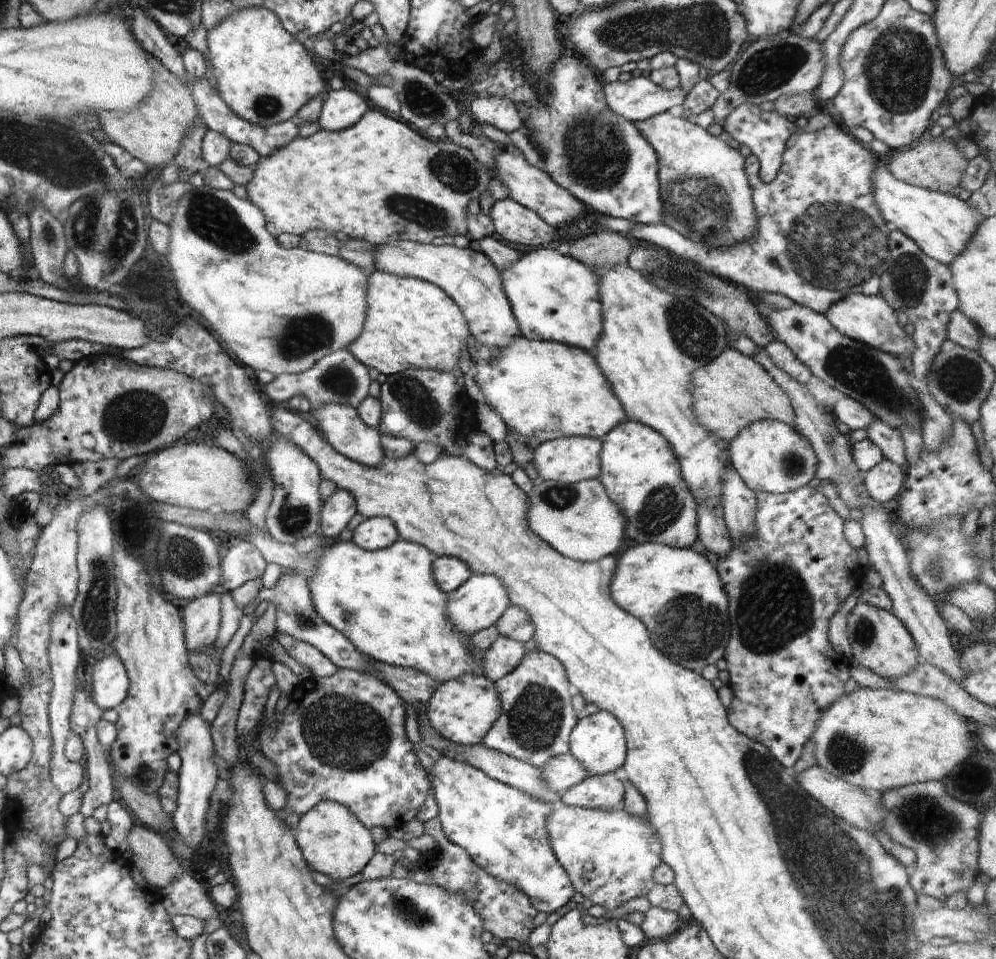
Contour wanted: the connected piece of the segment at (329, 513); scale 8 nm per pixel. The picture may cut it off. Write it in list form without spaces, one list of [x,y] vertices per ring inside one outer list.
[[[336,488],[321,508],[321,528],[320,535],[323,538],[336,538],[347,528],[348,522],[357,513],[357,504],[354,496],[348,490]]]

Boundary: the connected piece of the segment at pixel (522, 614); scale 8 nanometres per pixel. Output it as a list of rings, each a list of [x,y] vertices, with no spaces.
[[[510,605],[500,616],[496,628],[498,628],[500,636],[506,636],[506,638],[522,642],[522,644],[532,640],[534,636],[534,625],[528,612],[514,605]]]

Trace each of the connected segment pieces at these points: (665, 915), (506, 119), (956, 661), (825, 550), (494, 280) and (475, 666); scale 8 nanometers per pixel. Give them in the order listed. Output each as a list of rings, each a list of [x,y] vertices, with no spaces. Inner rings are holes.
[[[651,907],[644,912],[644,920],[639,924],[648,939],[664,940],[680,930],[680,916],[677,912]]]
[[[500,96],[477,97],[471,103],[471,110],[479,124],[489,124],[508,134],[523,126],[516,104],[506,96],[504,98]]]
[[[872,504],[864,506],[861,513],[862,514],[860,514],[860,516],[862,516],[862,518],[860,518],[860,525],[862,526],[862,530],[866,538],[864,545],[868,552],[869,566],[874,568],[874,570],[880,574],[883,582],[881,586],[888,593],[890,600],[892,600],[893,613],[902,621],[902,624],[906,626],[908,632],[910,632],[912,638],[914,638],[916,648],[918,648],[918,652],[920,652],[920,657],[923,659],[923,662],[936,666],[938,670],[942,670],[944,674],[948,674],[954,682],[958,682],[959,685],[962,685],[962,680],[964,680],[964,670],[962,670],[961,665],[961,654],[958,650],[956,650],[956,648],[954,648],[950,641],[951,631],[948,629],[948,622],[940,614],[936,600],[932,600],[932,598],[924,592],[924,588],[916,582],[916,578],[912,576],[905,545],[903,542],[900,542],[896,536],[894,536],[894,532],[890,532],[890,530],[892,530],[892,528],[890,528],[890,522],[888,522],[891,518],[890,514],[886,513],[885,509],[878,508],[878,506],[874,508]]]
[[[806,485],[784,494],[759,492],[756,500],[752,538],[746,544],[733,542],[730,554],[716,562],[728,596],[732,626],[723,656],[729,673],[728,685],[734,692],[727,716],[740,734],[763,744],[780,764],[792,769],[804,744],[812,738],[822,712],[846,696],[844,686],[850,679],[850,666],[841,662],[841,656],[835,655],[829,645],[828,626],[840,606],[854,590],[861,588],[866,568],[858,560],[858,550],[845,540],[845,522],[820,489]]]
[[[398,240],[376,246],[374,268],[378,272],[419,278],[441,288],[462,311],[468,330],[478,344],[484,346],[508,346],[514,338],[522,336],[520,326],[506,298],[500,271],[480,250],[459,249],[456,245],[425,245],[416,241]]]
[[[404,539],[396,540],[386,550],[373,551],[360,548],[353,540],[341,540],[322,552],[314,574],[307,579],[308,588],[318,616],[342,632],[358,648],[358,652],[370,659],[392,666],[414,668],[434,680],[440,680],[440,683],[470,672],[482,675],[483,656],[472,654],[469,636],[458,632],[446,616],[448,593],[438,588],[432,576],[433,562],[434,556],[426,550],[426,546]]]

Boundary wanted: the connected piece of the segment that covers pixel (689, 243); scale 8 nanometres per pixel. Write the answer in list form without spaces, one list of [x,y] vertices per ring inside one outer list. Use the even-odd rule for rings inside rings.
[[[832,123],[815,132],[792,133],[790,143],[782,154],[778,176],[772,182],[764,182],[760,178],[760,165],[756,155],[750,154],[745,160],[744,170],[758,216],[758,232],[750,240],[738,242],[732,248],[706,250],[702,244],[696,244],[694,240],[678,234],[662,223],[637,223],[630,230],[630,237],[656,248],[660,246],[680,258],[694,260],[704,270],[742,286],[746,291],[782,294],[798,306],[806,306],[818,314],[826,314],[832,304],[852,293],[878,295],[880,277],[890,262],[888,240],[892,228],[874,204],[872,172],[877,166],[870,150],[864,148],[862,142],[850,132],[845,132],[843,125]]]

